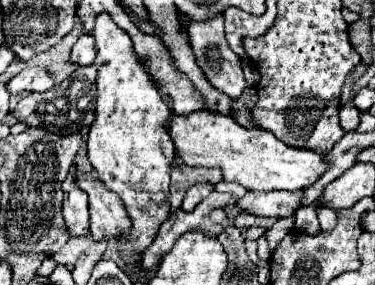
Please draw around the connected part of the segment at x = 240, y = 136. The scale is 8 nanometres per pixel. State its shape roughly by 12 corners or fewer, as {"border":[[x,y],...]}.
{"border":[[174,115],[186,165],[218,167],[246,191],[298,191],[324,155],[262,127]]}

